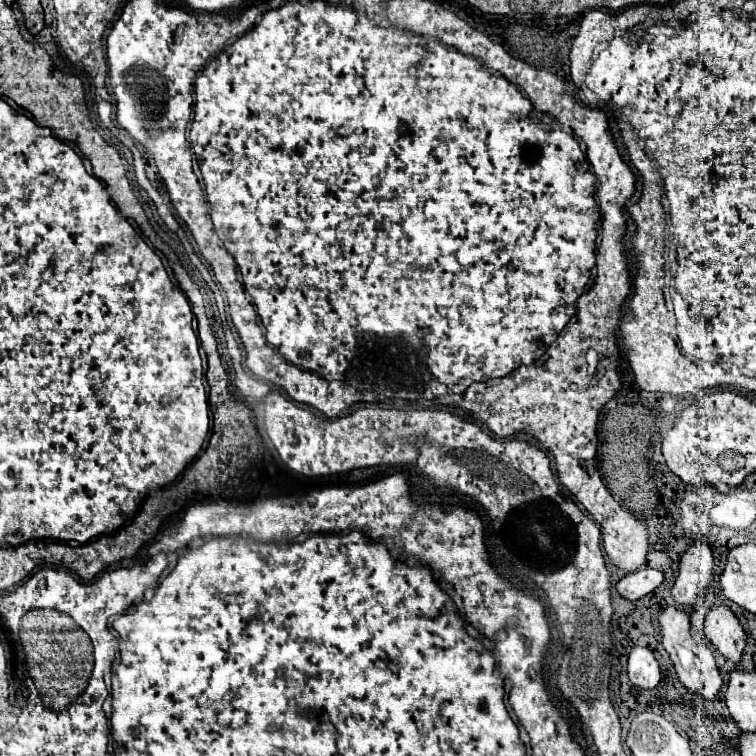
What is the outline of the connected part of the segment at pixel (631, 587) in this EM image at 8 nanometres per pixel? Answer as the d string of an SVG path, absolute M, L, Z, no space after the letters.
M643 568L637 572L631 572L623 576L617 582L617 592L627 598L627 600L639 600L645 594L651 594L661 582L663 582L663 572L655 568Z

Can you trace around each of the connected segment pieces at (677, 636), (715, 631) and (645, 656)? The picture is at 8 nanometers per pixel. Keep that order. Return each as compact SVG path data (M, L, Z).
M667 608L661 618L659 618L659 624L661 624L661 634L663 634L663 648L667 650L667 654L671 656L673 660L673 666L675 666L675 672L677 672L677 678L679 682L691 690L691 692L697 692L701 694L707 702L715 700L721 686L723 686L723 678L719 674L719 668L715 664L715 658L713 658L713 652L707 644L695 640L693 632L691 632L691 622L689 622L689 616L677 608Z
M721 606L707 612L705 636L721 652L725 660L733 664L741 662L741 654L747 644L747 634L729 608Z
M633 648L629 654L629 680L637 688L655 688L661 680L659 664L649 648Z

